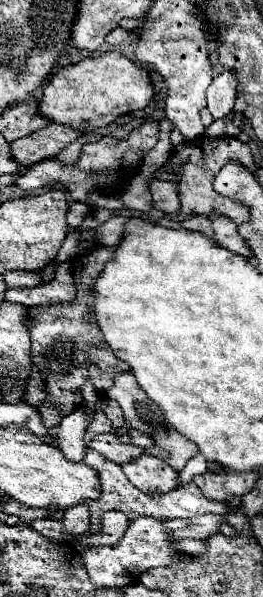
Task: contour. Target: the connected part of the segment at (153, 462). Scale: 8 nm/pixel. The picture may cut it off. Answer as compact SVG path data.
M141 455L137 461L125 463L123 465L123 473L143 493L165 493L165 491L173 491L177 487L177 475L179 475L175 469L171 469L167 463L159 461L153 455Z

